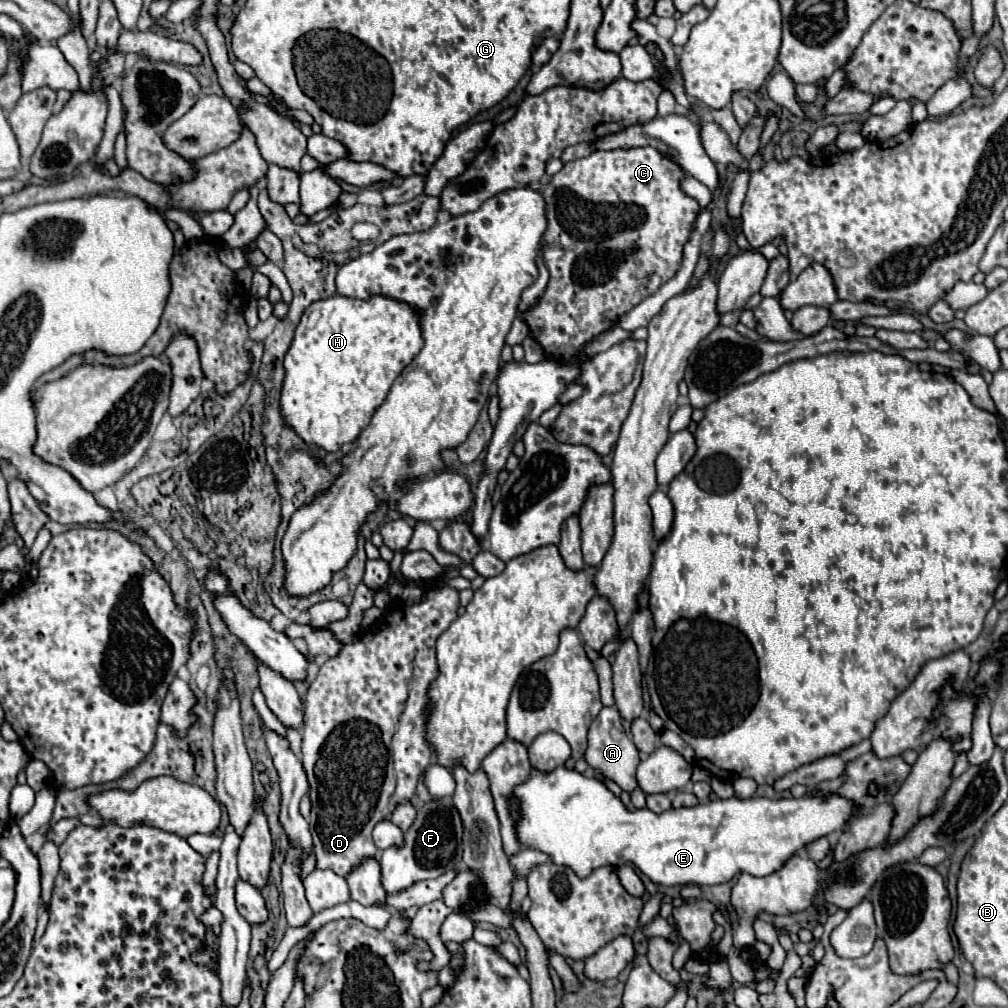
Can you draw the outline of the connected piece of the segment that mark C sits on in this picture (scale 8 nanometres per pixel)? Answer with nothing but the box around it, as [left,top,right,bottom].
[521,147,699,359]

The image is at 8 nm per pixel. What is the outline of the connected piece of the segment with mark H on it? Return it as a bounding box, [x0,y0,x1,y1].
[281,295,423,451]

